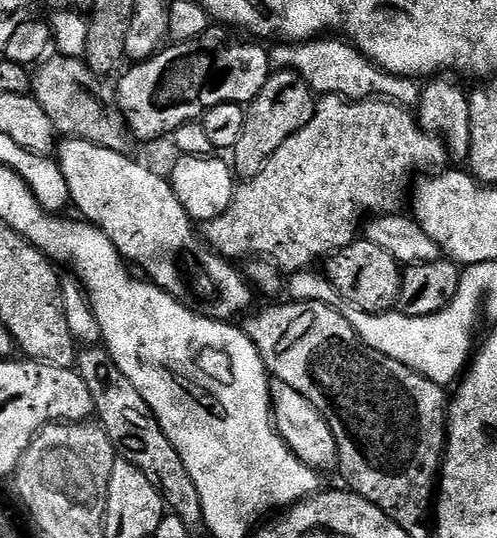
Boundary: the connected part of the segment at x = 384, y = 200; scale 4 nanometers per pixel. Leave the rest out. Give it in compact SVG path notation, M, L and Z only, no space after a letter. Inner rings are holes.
M323 96L310 122L289 137L256 176L235 188L232 203L221 217L201 226L201 236L214 252L227 259L259 253L259 258L269 259L282 271L306 269L313 261L321 262L352 244L363 228L362 217L394 215L405 201L407 204L414 172L422 161L434 165L444 157L437 140L427 140L430 142L423 149L422 140L424 134L417 116L403 105L377 99L347 101L345 97Z

